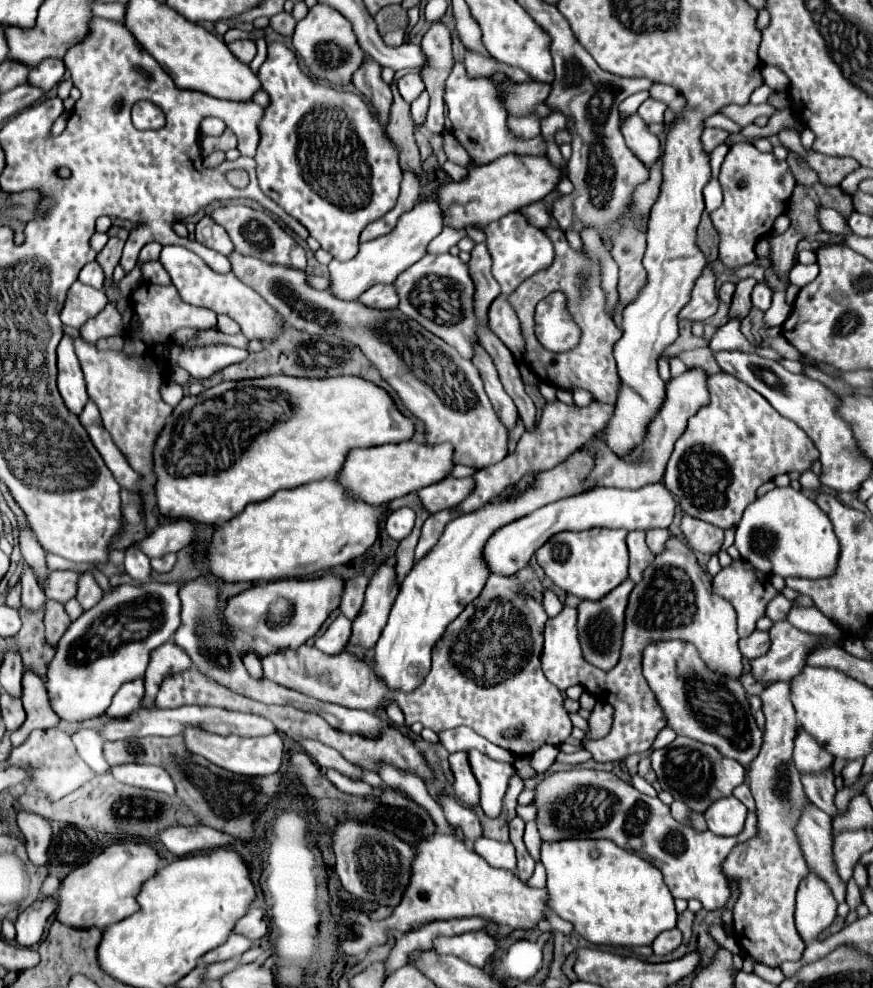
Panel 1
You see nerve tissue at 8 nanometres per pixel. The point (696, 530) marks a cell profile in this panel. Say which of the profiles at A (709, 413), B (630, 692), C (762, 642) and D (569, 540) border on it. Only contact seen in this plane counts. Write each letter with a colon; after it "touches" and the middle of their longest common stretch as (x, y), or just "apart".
A: touches (705, 521)
B: touches (688, 545)
C: apart
D: apart

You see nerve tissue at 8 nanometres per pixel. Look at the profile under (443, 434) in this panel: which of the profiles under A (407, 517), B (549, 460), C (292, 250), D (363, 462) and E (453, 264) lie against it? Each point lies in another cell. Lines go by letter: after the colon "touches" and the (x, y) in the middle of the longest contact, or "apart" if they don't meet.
A: apart
B: touches (494, 463)
C: touches (270, 262)
D: touches (450, 446)
E: touches (433, 333)

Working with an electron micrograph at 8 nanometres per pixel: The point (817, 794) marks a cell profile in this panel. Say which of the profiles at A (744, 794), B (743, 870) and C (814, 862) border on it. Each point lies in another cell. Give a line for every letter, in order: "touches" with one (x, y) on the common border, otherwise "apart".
A: apart
B: touches (803, 788)
C: touches (820, 809)

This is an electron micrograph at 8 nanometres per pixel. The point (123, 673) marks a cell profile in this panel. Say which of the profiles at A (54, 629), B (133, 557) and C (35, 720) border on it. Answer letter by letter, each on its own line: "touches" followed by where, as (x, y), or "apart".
A: touches (63, 634)
B: touches (142, 583)
C: touches (50, 703)

